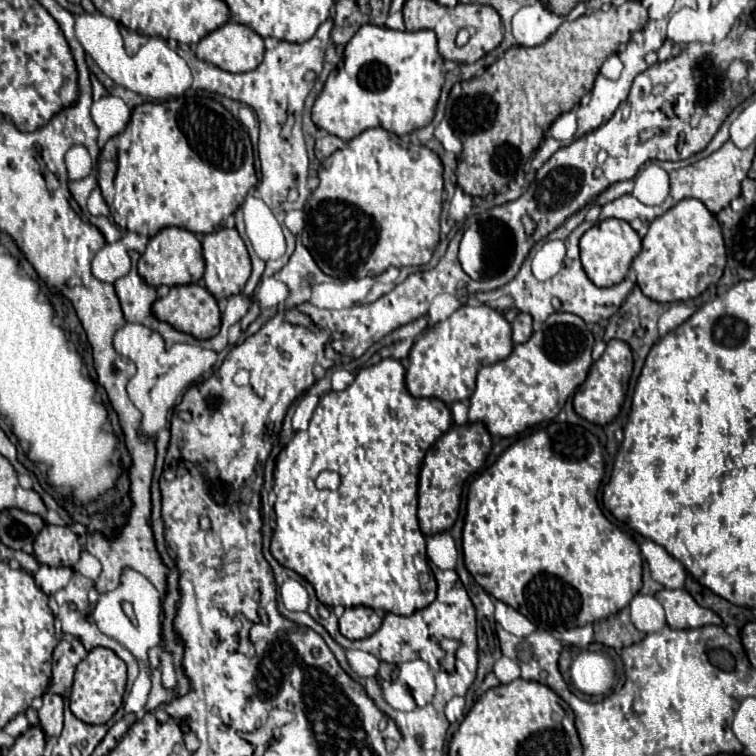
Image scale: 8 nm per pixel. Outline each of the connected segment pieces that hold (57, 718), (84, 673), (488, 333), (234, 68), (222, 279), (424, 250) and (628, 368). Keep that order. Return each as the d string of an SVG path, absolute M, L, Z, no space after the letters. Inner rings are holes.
M44 694L44 706L38 710L40 728L46 734L46 738L58 738L62 730L62 712L64 712L64 700L62 696Z
M94 648L78 664L70 692L72 714L86 724L106 724L120 708L126 688L126 664L108 648Z
M484 304L460 306L444 326L428 328L410 352L406 368L406 386L416 398L438 398L446 404L470 398L476 388L476 374L482 366L496 364L512 352L512 326L506 318Z
M226 22L196 44L196 56L226 72L248 72L264 56L264 40L250 26Z
M220 228L216 232L204 234L202 238L202 248L204 248L204 260L206 260L206 272L204 272L204 284L206 288L216 296L218 304L224 306L224 302L238 294L240 288L246 284L248 276L250 276L250 256L246 250L244 240L240 238L236 228Z
M368 128L352 138L342 150L330 154L320 170L320 186L310 194L304 214L306 226L302 242L310 250L320 270L346 280L382 274L388 266L420 266L430 262L440 240L440 212L443 206L443 164L422 144L404 142L384 128Z
M622 340L608 342L604 354L592 364L586 382L574 392L572 404L574 404L574 412L578 416L582 416L584 420L598 424L598 426L604 426L618 416L620 404L624 400L622 378L630 378L630 372L632 372L632 364L628 362L628 358L632 358L632 350L628 348L628 344L624 344Z

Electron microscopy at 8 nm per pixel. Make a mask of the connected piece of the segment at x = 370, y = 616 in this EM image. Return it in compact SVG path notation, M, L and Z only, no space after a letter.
M356 606L356 608L344 610L340 618L340 632L350 640L360 640L360 638L372 636L380 628L380 624L382 624L382 618L372 608Z

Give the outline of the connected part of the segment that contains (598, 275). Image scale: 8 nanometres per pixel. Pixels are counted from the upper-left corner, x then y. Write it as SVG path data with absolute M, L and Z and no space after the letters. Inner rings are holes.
M606 218L596 226L592 226L590 230L586 230L584 236L580 238L580 258L582 258L584 272L596 286L610 288L624 280L624 276L628 274L630 262L640 252L640 248L642 248L640 236L636 230L632 230L628 222L618 218Z

